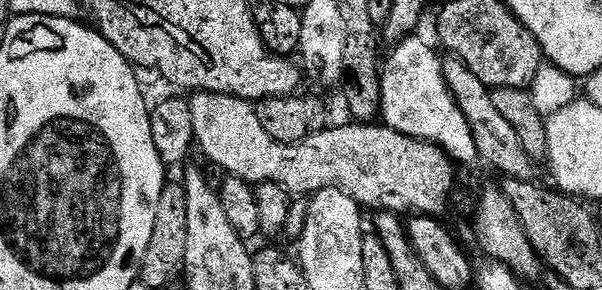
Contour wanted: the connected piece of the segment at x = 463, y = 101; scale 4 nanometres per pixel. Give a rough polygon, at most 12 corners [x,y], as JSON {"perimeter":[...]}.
{"perimeter":[[464,61],[442,73],[472,129],[479,160],[533,180],[536,161]]}

